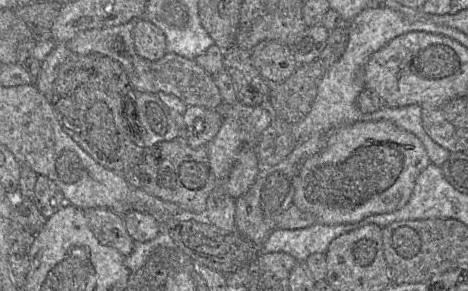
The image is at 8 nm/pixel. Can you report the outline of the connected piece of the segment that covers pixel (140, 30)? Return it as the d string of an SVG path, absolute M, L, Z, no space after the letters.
M145 18L135 21L134 46L137 54L150 61L157 61L167 54L164 32Z

